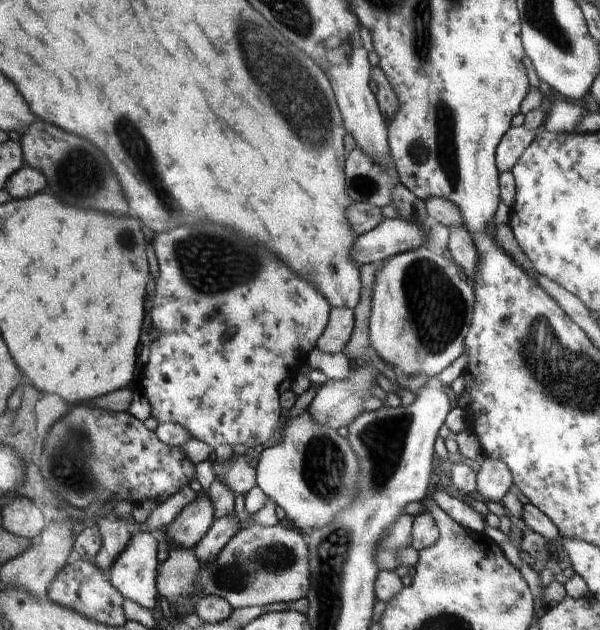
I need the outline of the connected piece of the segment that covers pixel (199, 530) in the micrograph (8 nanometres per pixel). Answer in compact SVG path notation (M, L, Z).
M199 491L199 499L187 507L167 526L166 536L175 548L193 549L201 543L216 519L208 491Z

